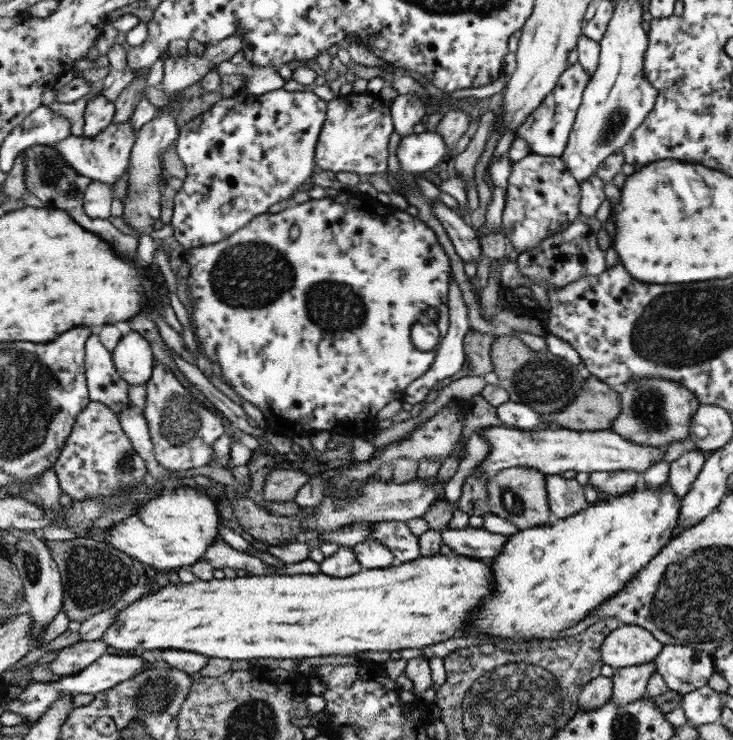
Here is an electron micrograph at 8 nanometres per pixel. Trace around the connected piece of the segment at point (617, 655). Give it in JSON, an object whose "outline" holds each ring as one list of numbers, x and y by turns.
{"outline":[[625,625,616,627,601,646,602,662,621,669,652,662,659,655,663,644,645,627]]}

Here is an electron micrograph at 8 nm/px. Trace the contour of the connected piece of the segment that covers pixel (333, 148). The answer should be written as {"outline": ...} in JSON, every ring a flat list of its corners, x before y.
{"outline":[[353,91,347,97,334,98,329,107,329,117,318,144,317,164,323,170,352,172,361,175,388,172,390,140,397,132,393,104,385,102,381,94]]}

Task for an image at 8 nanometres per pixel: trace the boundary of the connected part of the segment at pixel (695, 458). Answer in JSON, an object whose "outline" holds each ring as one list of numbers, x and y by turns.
{"outline":[[696,448,670,463,669,484,674,494,684,497,704,466,706,454]]}

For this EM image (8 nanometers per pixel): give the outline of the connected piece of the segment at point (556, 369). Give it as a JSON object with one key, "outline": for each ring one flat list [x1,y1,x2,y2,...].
{"outline":[[511,336,498,338,493,347,492,358,495,372,502,386,510,392,512,401,533,406,534,410,542,414,562,412,566,406,570,406,584,390,588,378,583,363,574,364,552,351,536,352,520,338]]}

